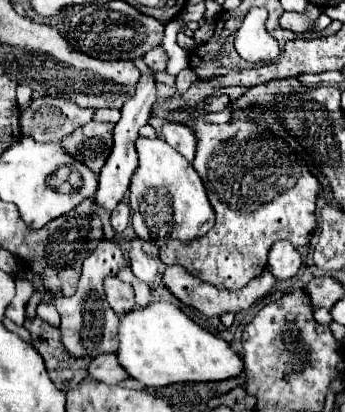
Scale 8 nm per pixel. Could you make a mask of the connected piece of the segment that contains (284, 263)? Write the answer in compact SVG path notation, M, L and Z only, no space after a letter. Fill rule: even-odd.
M277 240L269 250L267 266L269 266L269 272L273 272L277 280L291 278L301 268L301 254L289 240Z

